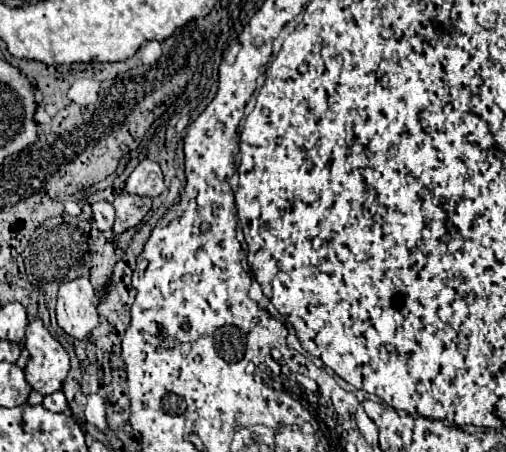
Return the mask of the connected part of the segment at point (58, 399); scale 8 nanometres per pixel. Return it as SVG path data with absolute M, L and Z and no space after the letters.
M52 392L52 394L44 396L42 406L50 412L66 412L68 410L68 402L64 398L64 392Z

